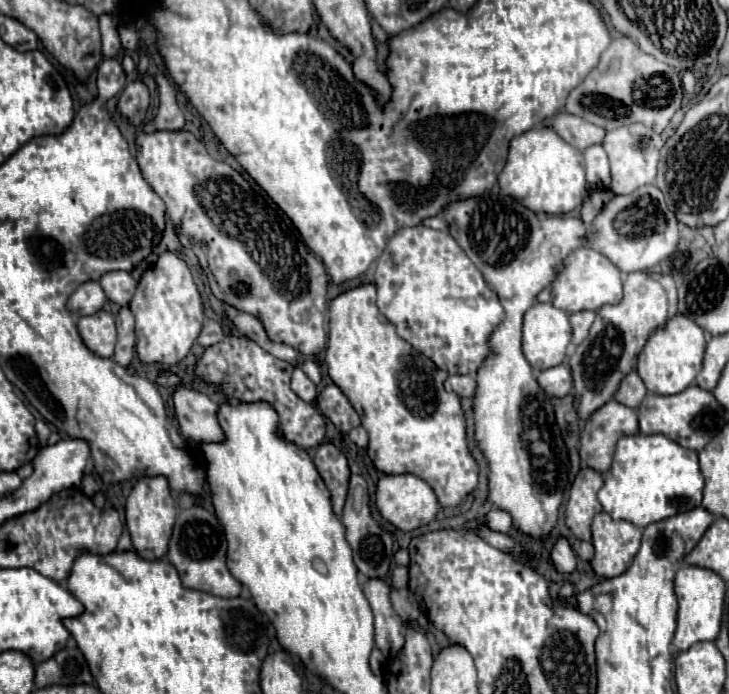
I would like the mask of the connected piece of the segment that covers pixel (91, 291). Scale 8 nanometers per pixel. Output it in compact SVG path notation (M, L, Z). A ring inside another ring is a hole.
M88 281L88 283L82 283L70 295L70 299L66 303L66 309L76 317L92 315L92 313L96 313L104 307L104 301L106 301L106 295L104 295L100 283L98 281Z

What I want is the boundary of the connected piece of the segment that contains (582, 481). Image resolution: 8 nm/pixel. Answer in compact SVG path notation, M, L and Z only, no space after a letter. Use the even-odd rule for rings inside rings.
M582 469L570 489L568 507L566 507L566 525L574 533L574 537L590 541L590 523L596 513L602 511L602 505L596 499L598 489L602 487L602 477L594 469Z

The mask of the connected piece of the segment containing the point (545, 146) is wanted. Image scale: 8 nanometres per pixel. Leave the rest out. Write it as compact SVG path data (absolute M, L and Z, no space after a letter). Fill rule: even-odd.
M550 127L530 129L510 141L508 159L498 175L498 185L504 195L514 197L524 207L530 207L530 211L544 211L550 215L574 211L588 195L582 153L576 147L570 147L570 143Z

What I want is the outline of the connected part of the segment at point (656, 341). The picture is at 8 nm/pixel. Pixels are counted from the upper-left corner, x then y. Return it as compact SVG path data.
M678 313L664 327L656 329L650 335L644 351L638 357L636 371L642 377L642 381L650 393L676 395L694 383L698 371L702 369L704 347L706 347L706 337L704 337L702 327L698 327L694 321L686 319L686 315Z

